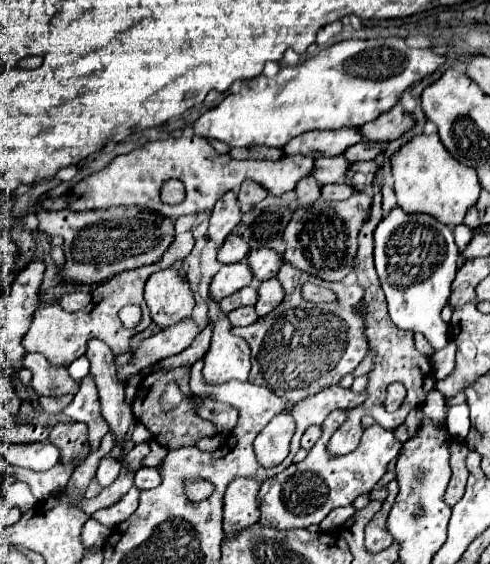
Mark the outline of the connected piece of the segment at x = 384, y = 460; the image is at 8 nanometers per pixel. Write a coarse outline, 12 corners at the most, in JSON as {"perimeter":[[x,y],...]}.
{"perimeter":[[325,419],[301,463],[261,483],[257,525],[297,529],[371,493],[401,451],[371,425],[349,455],[327,443]]}

